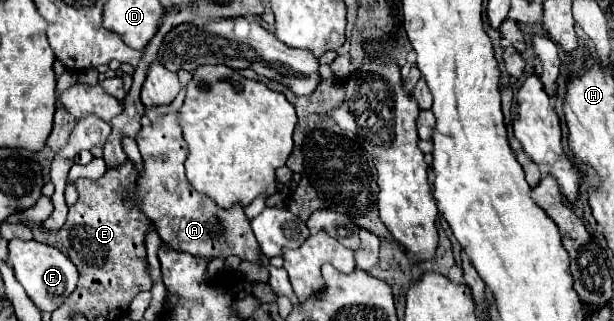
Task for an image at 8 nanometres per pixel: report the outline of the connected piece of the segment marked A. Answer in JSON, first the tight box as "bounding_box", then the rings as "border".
{"bounding_box":[133,114,263,264],"border":[[[169,114],[163,116],[159,120],[155,120],[151,126],[141,128],[139,136],[137,136],[137,146],[139,152],[143,156],[145,162],[145,170],[141,180],[137,182],[137,192],[133,196],[133,204],[141,206],[141,210],[155,222],[157,232],[161,236],[161,240],[171,246],[177,252],[189,252],[193,256],[201,256],[201,258],[229,258],[229,256],[237,256],[241,260],[247,260],[251,264],[263,264],[261,260],[261,250],[259,244],[251,232],[249,226],[249,218],[245,216],[245,208],[241,204],[233,204],[231,208],[221,208],[217,206],[211,198],[207,198],[205,194],[199,194],[185,178],[185,168],[183,162],[187,158],[187,144],[183,140],[179,122],[177,122],[177,114]]]}

